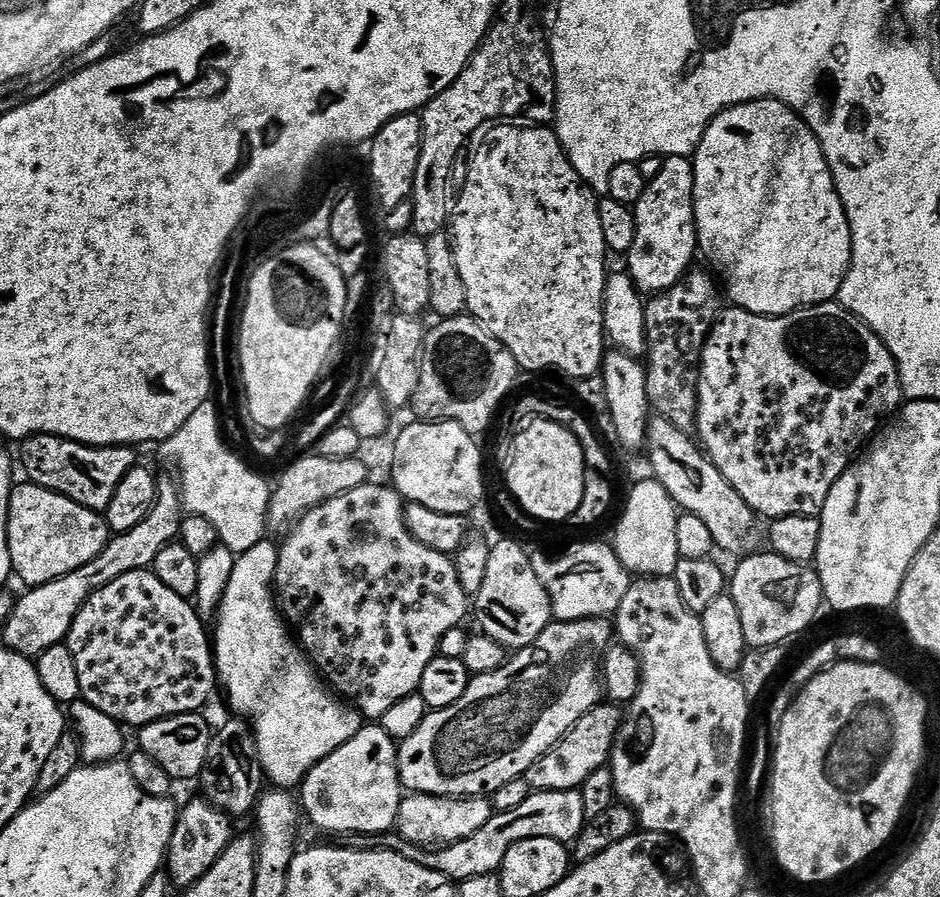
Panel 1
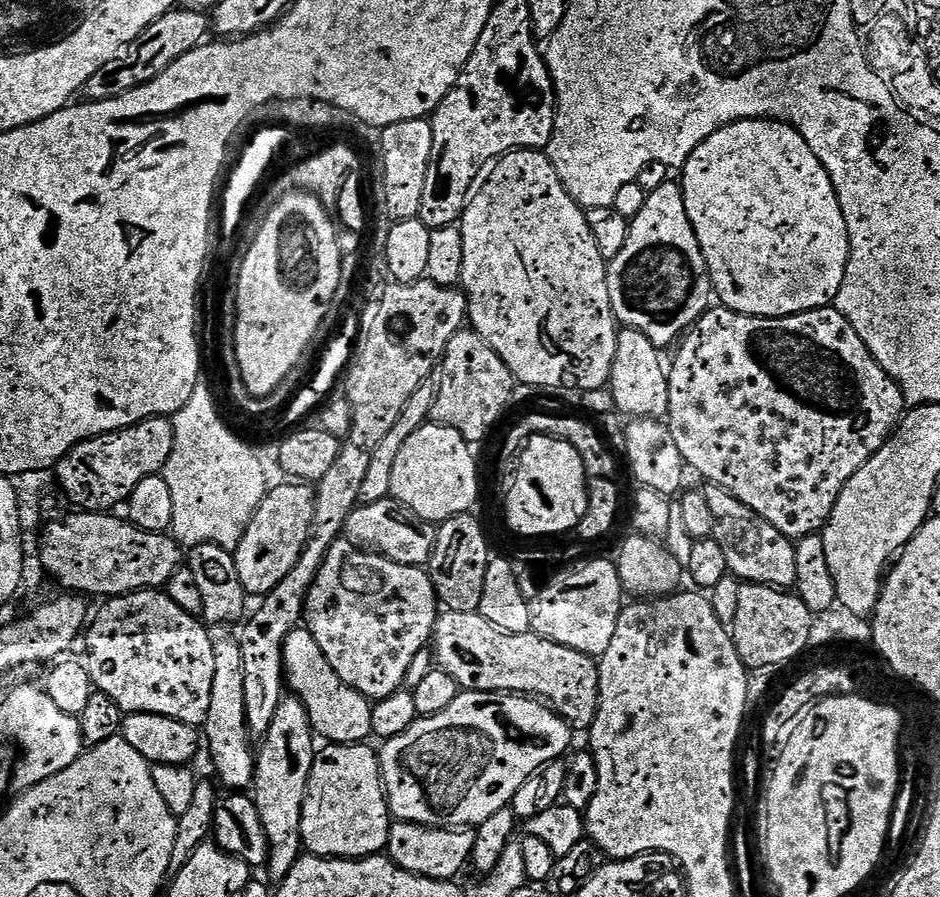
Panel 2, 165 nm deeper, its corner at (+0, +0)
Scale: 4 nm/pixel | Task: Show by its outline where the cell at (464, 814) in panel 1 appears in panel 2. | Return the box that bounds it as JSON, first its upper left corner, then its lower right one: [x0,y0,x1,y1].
[387,820,476,880]

